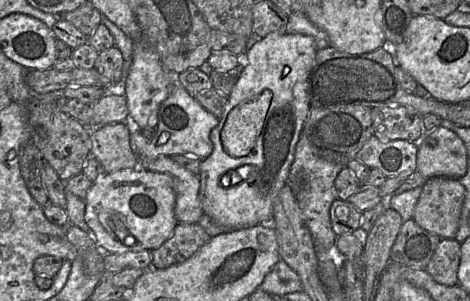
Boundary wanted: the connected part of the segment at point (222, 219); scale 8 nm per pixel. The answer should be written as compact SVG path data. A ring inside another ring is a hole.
M270 33L267 36L261 38L258 42L256 42L248 51L246 54L246 65L243 68L243 71L238 78L236 84L234 85L230 95L228 96L228 101L224 107L223 113L221 117L219 118L218 125L212 129L210 133L210 140L213 143L213 151L211 155L201 161L201 171L199 174L200 179L200 200L202 204L202 208L205 215L208 215L211 217L217 224L224 226L230 230L238 230L243 228L249 228L257 225L272 225L271 220L273 216L273 201L276 198L276 196L279 194L281 189L286 185L289 184L289 177L290 177L290 169L292 166L292 163L295 158L295 151L297 143L300 139L301 132L303 130L303 126L305 124L305 121L308 116L308 112L310 109L310 77L312 68L314 65L315 55L317 53L318 49L315 44L315 40L311 36L302 35L302 34L291 34L291 33ZM268 91L271 94L269 105L265 112L263 127L261 130L260 135L257 138L256 145L254 149L246 156L241 157L234 157L231 156L225 149L222 140L221 140L221 133L223 130L223 127L225 126L225 123L227 121L227 117L230 113L230 111L236 107L238 104L252 100L259 96L261 93Z

